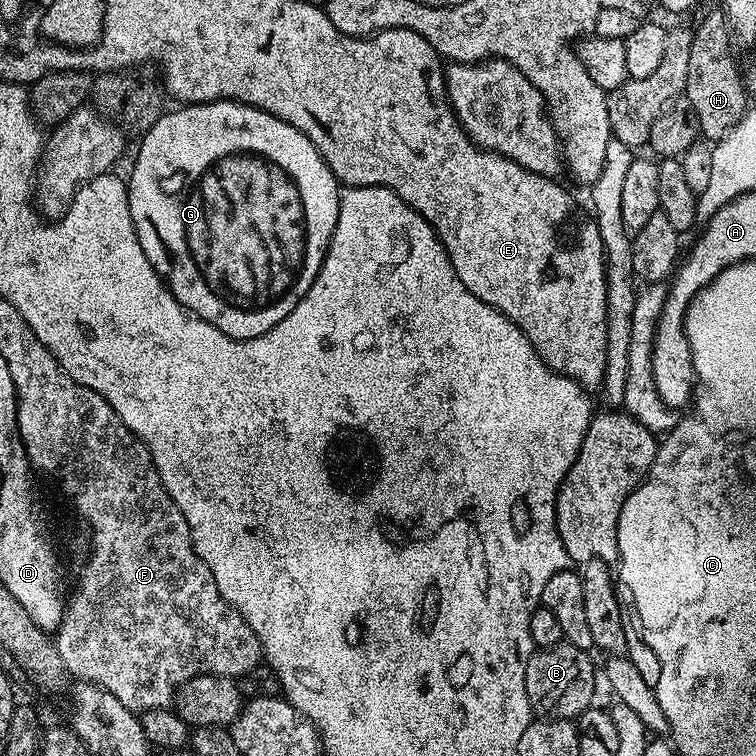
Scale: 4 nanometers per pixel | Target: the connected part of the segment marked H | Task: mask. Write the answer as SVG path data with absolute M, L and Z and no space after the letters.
M715 10L709 16L702 17L700 25L695 25L690 42L690 70L686 70L683 95L688 97L690 106L694 106L703 139L709 142L715 142L724 136L744 117L750 104L741 69L736 69L728 44L730 45L730 33L719 11Z

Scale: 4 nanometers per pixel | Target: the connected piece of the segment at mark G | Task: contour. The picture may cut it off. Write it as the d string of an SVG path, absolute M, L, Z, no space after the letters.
M211 100L209 104L176 106L173 112L171 109L158 117L139 139L140 149L137 150L136 161L132 164L132 173L127 173L126 183L130 218L138 234L142 254L150 258L150 266L154 266L154 270L167 284L179 304L198 314L198 318L210 322L210 326L222 330L222 334L235 340L258 338L266 334L266 330L282 322L282 318L286 318L286 314L294 310L306 290L310 290L324 261L328 242L338 220L342 188L322 154L318 154L310 138L306 138L306 134L302 134L294 126L282 122L277 116L271 116L269 112L263 112L261 108L241 104L239 100Z

